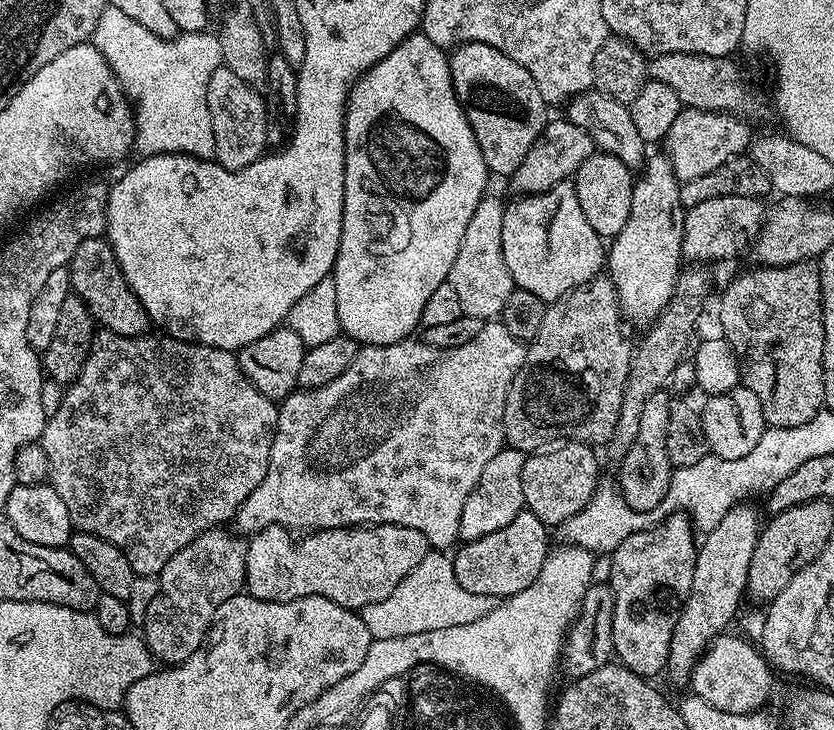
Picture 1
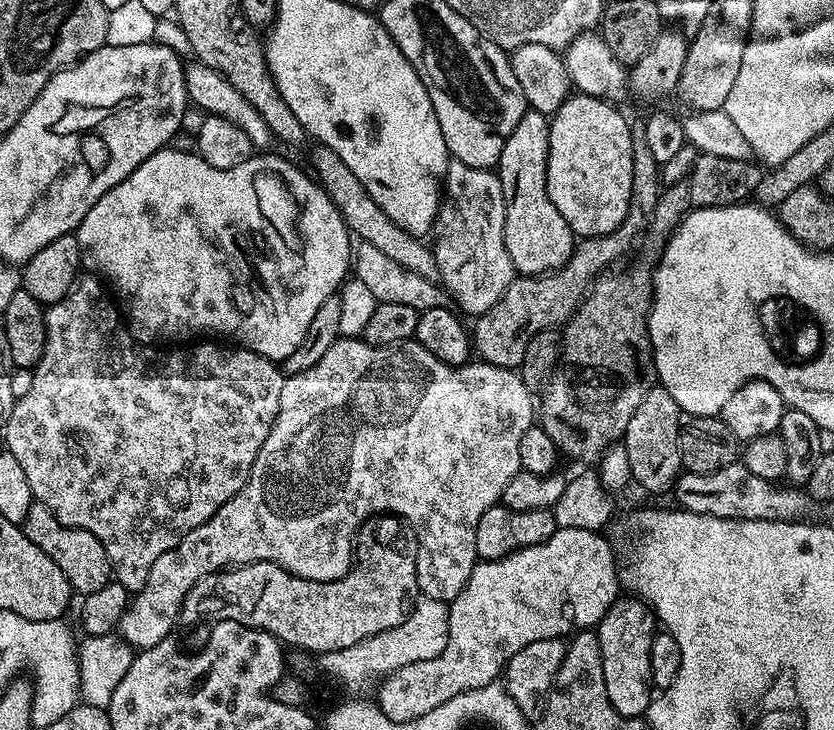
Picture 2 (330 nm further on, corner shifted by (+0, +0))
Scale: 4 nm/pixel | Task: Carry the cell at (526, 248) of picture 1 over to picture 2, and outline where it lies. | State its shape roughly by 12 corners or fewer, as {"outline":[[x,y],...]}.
{"outline":[[549,117],[514,126],[498,165],[522,276],[557,272],[574,233],[546,194]]}

